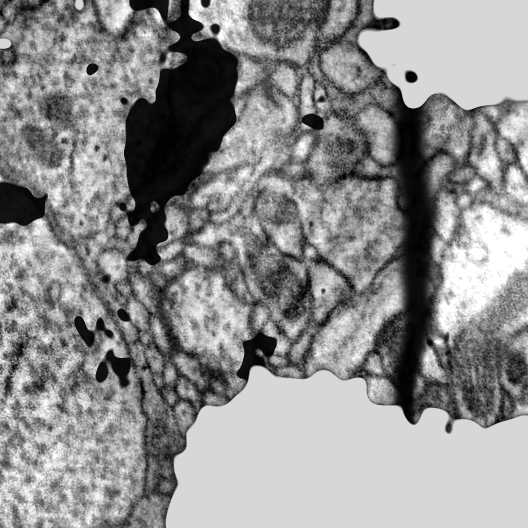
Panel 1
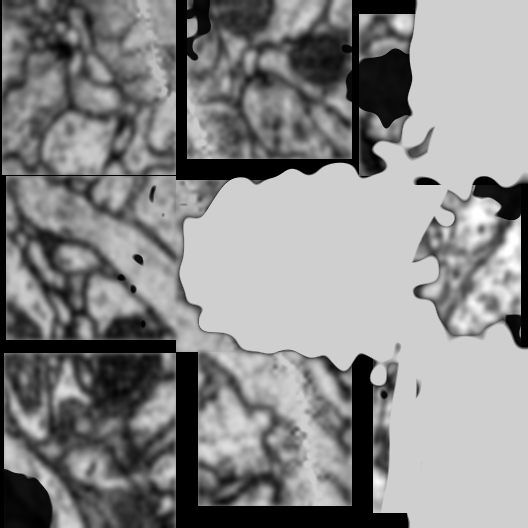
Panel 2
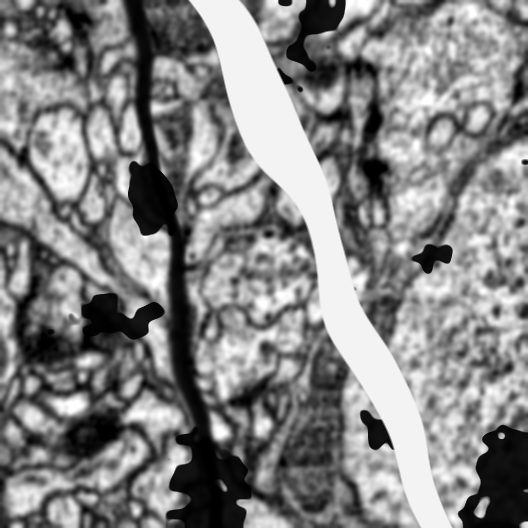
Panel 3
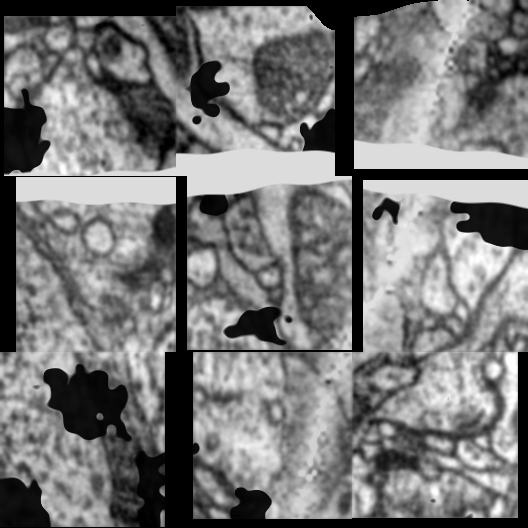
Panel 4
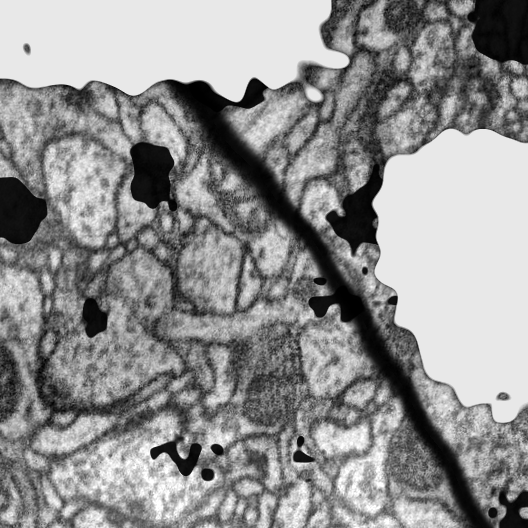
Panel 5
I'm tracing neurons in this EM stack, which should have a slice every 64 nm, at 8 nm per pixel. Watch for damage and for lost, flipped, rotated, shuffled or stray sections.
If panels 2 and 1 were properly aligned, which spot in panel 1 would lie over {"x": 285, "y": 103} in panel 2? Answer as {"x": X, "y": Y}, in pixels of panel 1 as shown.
{"x": 251, "y": 115}

